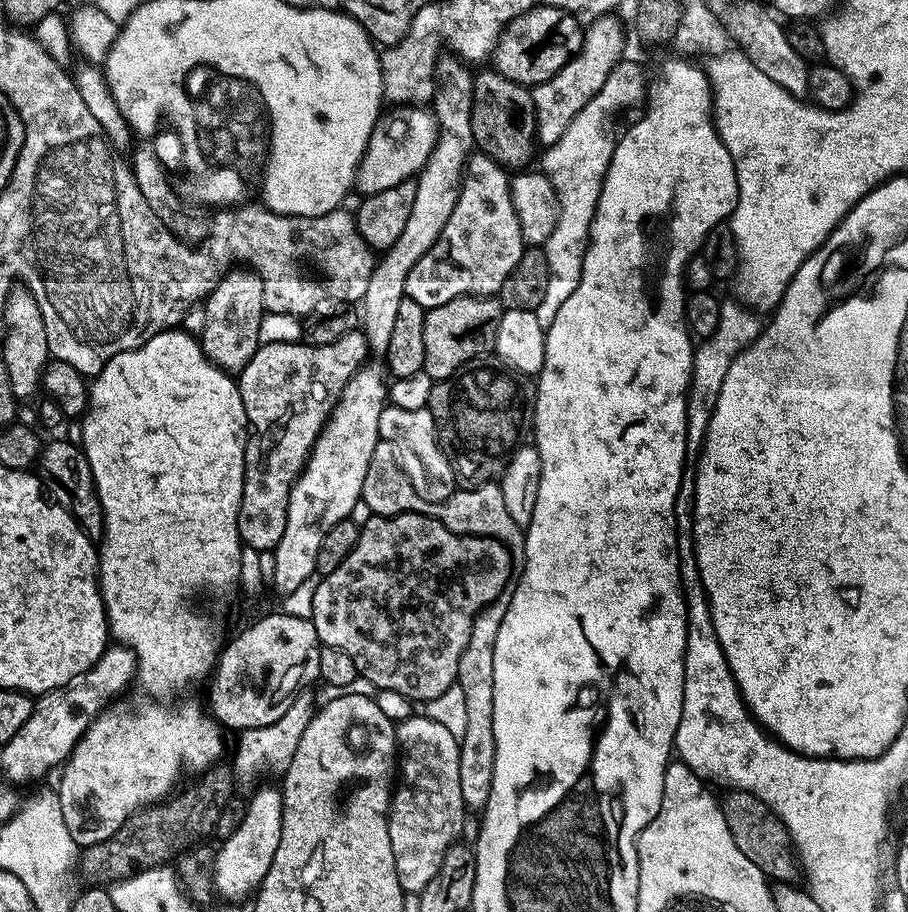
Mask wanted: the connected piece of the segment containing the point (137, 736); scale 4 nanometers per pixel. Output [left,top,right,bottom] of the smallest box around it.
[58,700,224,849]

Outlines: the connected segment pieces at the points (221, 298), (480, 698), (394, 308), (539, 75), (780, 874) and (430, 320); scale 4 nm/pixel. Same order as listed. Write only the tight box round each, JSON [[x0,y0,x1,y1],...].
[[198,266,266,374],[456,598,507,813],[362,80,473,357],[495,2,585,86],[722,790,802,884],[423,296,505,382]]

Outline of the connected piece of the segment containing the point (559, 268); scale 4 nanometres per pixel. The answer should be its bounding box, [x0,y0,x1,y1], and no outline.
[535,59,646,331]

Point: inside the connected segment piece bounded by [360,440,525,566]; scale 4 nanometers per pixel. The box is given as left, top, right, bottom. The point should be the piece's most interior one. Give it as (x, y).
(479, 510)

